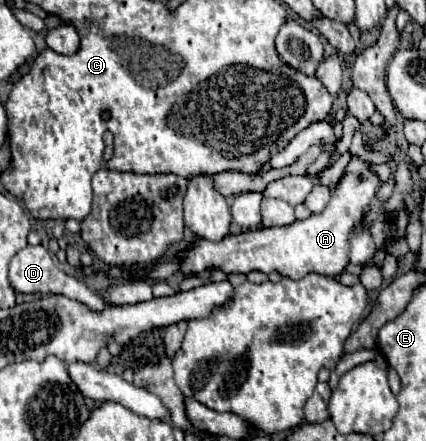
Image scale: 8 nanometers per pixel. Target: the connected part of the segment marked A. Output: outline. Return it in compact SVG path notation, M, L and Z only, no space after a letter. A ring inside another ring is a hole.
M352 156L348 162L340 182L332 190L332 198L326 208L318 214L312 214L306 220L296 220L290 226L280 228L256 228L246 230L234 236L226 236L222 242L196 240L194 246L180 250L176 256L180 258L180 272L200 274L204 270L222 270L226 274L248 274L250 270L260 270L264 274L280 272L292 280L298 280L310 272L322 276L338 276L348 264L350 252L350 236L352 232L364 224L366 210L380 188L380 176L372 170L372 162Z

